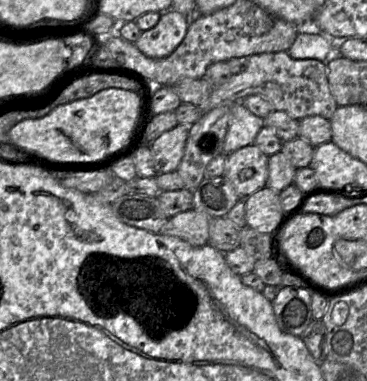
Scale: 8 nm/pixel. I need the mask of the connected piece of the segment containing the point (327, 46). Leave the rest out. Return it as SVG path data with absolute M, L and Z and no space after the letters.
M300 25L299 33L287 53L296 60L317 59L323 61L332 49L333 38L317 30L314 25Z

